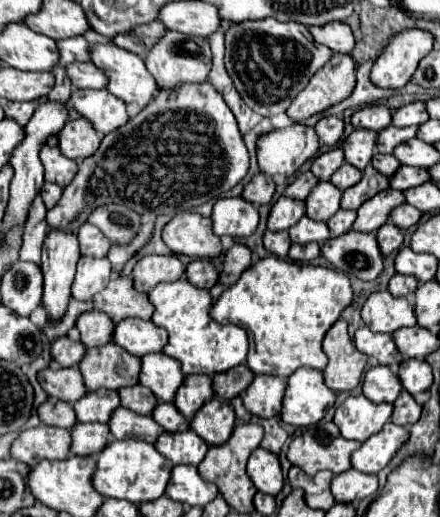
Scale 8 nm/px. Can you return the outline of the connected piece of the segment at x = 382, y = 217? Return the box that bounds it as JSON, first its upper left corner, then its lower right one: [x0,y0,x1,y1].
[353,189,405,231]

